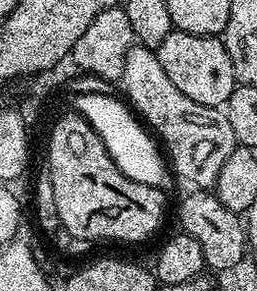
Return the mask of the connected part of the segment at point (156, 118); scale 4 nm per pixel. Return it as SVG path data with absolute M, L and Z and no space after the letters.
M141 45L128 49L120 86L125 102L164 148L174 175L179 180L187 179L195 188L213 188L220 177L220 169L224 169L224 161L232 157L236 146L225 110L200 105L200 101L184 97L184 93L172 85L168 73L164 73L164 65L160 65L157 54Z

